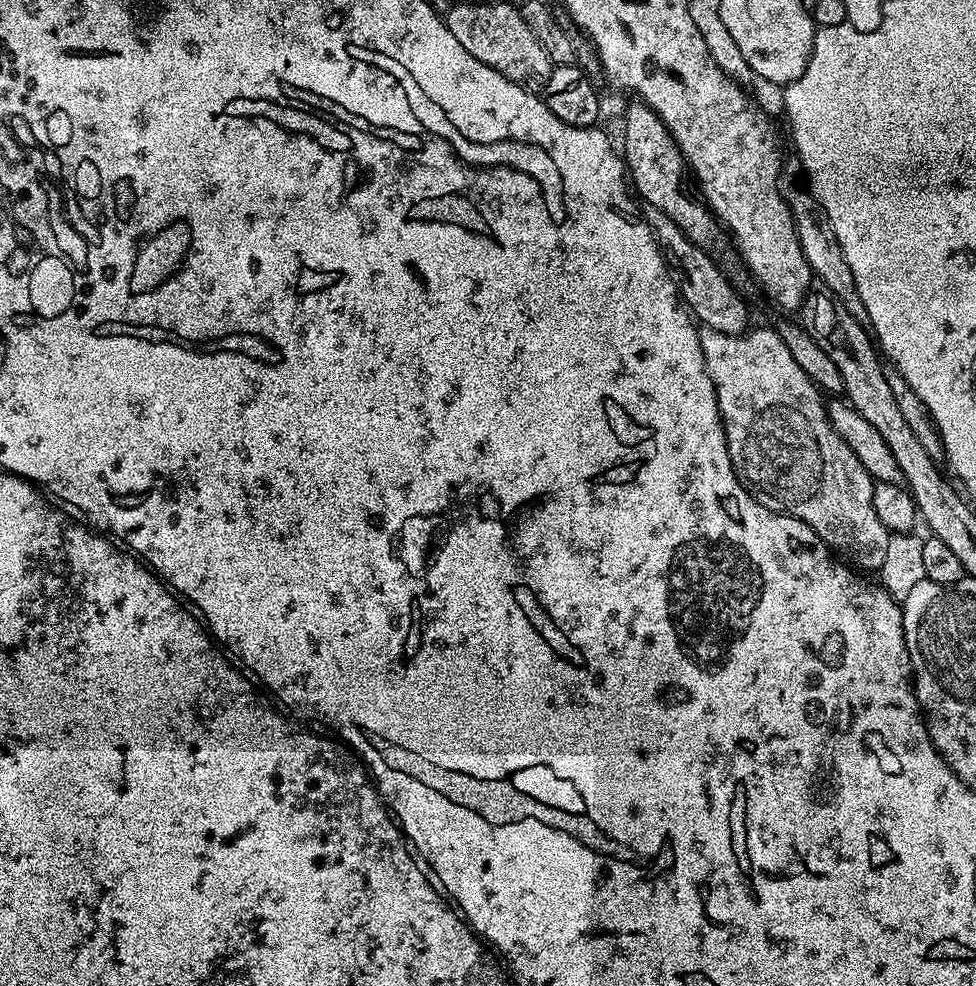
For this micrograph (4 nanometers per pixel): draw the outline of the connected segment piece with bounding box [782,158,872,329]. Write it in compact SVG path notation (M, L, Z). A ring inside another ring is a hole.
M785 159L782 164L782 191L784 201L790 206L790 214L794 218L794 228L798 234L798 242L802 246L802 254L806 254L806 262L810 266L813 277L820 280L825 289L831 292L858 323L871 329L870 314L866 314L866 306L862 306L862 298L858 294L858 286L854 286L854 274L846 262L846 254L842 254L842 246L838 246L838 234L834 234L834 226L830 226L830 218L822 210L822 206L802 183L802 169L799 159Z

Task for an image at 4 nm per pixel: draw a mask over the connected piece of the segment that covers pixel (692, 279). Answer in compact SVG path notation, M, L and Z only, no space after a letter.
M645 205L642 211L677 282L677 291L681 296L681 301L693 317L705 327L718 330L720 333L740 335L747 331L749 327L748 308L742 300L744 298L732 284L731 279L720 272L713 261L715 259L696 243L690 242L682 230L666 214L662 213L662 210Z

